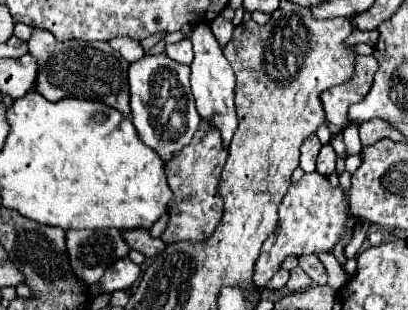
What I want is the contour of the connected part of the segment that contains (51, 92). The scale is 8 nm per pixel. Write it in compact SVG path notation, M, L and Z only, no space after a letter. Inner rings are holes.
M34 30L28 40L28 52L36 58L40 78L36 78L34 90L52 102L64 98L80 98L104 102L124 116L130 116L130 90L128 90L128 62L110 48L108 42L60 42L46 30Z

